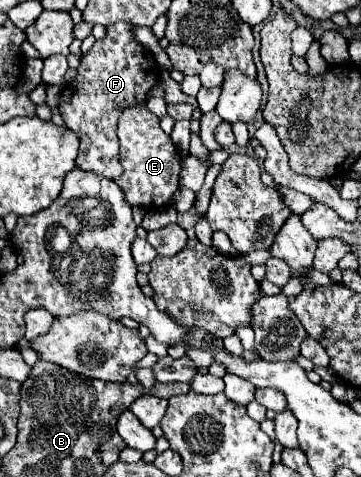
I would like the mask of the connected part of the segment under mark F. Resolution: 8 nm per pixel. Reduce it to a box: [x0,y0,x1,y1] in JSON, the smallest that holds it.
[58,21,160,179]

